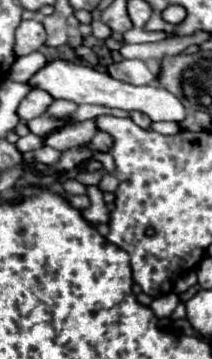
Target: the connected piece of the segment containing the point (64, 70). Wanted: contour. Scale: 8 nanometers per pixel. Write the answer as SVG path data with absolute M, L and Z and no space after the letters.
M50 61L46 63L44 69L40 69L30 81L32 87L40 87L44 91L50 91L50 95L54 99L68 99L74 103L94 103L94 105L104 105L104 107L118 107L124 111L142 111L146 113L152 121L176 121L182 123L186 117L186 109L182 107L180 99L170 95L170 91L166 91L164 87L158 87L156 83L152 85L130 85L130 83L122 83L118 79L114 79L108 71L100 71L100 69L92 69L92 67L84 67L72 61Z

